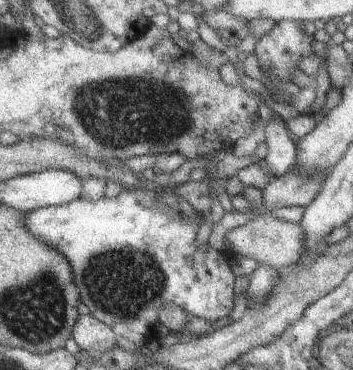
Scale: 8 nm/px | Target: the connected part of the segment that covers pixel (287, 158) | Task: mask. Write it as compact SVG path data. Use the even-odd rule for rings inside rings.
M273 112L274 118L271 118L265 124L265 146L267 154L261 160L266 170L273 175L286 174L293 166L296 160L296 151L294 142L292 142L283 128L283 120Z

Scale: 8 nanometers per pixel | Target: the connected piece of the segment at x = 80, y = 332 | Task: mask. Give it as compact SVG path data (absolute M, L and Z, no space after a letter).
M89 314L79 315L73 324L70 337L75 344L89 354L99 354L116 344L115 334L109 326L98 322Z

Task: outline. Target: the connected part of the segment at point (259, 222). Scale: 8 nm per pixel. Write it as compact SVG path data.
M259 190L253 192L251 202L259 210L259 214L253 216L243 226L237 226L225 234L225 253L235 254L237 252L237 254L256 260L258 265L265 264L275 271L295 263L302 256L305 247L305 234L300 224L283 222L283 220L274 218L269 210L263 208L259 200Z

